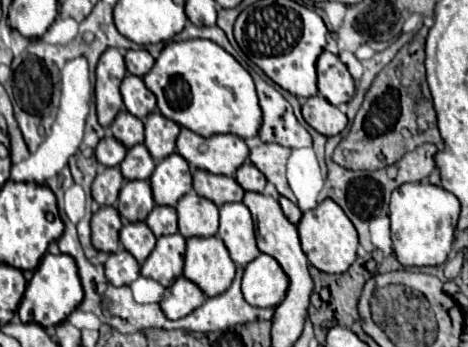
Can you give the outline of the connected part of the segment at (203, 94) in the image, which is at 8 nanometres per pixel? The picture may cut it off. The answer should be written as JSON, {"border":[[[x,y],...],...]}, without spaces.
{"border":[[[208,39],[168,43],[154,67],[144,77],[146,87],[156,95],[160,113],[202,137],[232,133],[240,139],[258,137],[262,109],[250,73],[220,45]]]}

